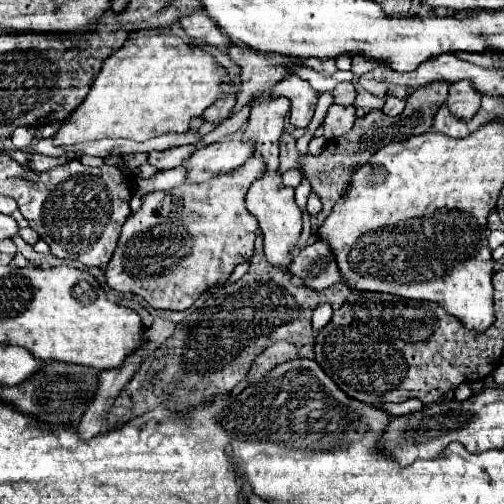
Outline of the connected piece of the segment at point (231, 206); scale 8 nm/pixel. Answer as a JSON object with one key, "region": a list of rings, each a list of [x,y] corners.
{"region":[[[256,153],[242,167],[210,181],[144,195],[140,211],[122,225],[116,253],[106,267],[106,283],[144,297],[154,309],[170,311],[184,311],[208,287],[224,285],[234,267],[252,257],[258,223],[246,209],[246,193],[264,169],[264,159]]]}

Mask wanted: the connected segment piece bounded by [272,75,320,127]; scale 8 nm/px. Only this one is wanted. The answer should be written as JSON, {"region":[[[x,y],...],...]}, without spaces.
{"region":[[[290,75],[282,79],[282,83],[276,83],[272,87],[274,97],[290,97],[290,123],[296,127],[306,127],[314,115],[314,107],[318,103],[318,91],[312,89],[312,85],[298,75]]]}

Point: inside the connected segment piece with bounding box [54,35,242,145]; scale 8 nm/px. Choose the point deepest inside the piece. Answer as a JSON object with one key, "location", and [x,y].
{"location":[156,84]}

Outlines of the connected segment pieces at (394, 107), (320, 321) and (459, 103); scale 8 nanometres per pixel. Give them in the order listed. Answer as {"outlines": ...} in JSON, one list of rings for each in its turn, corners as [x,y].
{"outlines":[[[[390,97],[390,99],[384,103],[384,107],[382,107],[382,111],[384,111],[386,115],[390,115],[390,117],[402,113],[402,109],[404,109],[404,101],[398,99],[398,97]]],[[[326,299],[324,303],[320,303],[320,305],[312,311],[312,325],[314,325],[314,329],[316,329],[316,331],[322,329],[322,327],[330,321],[330,317],[332,317],[332,305],[330,305],[330,301]]],[[[464,79],[450,85],[450,95],[446,103],[450,105],[450,109],[454,109],[454,113],[458,113],[458,117],[468,121],[478,113],[480,99],[482,95],[474,89],[474,85],[468,79]]]]}

